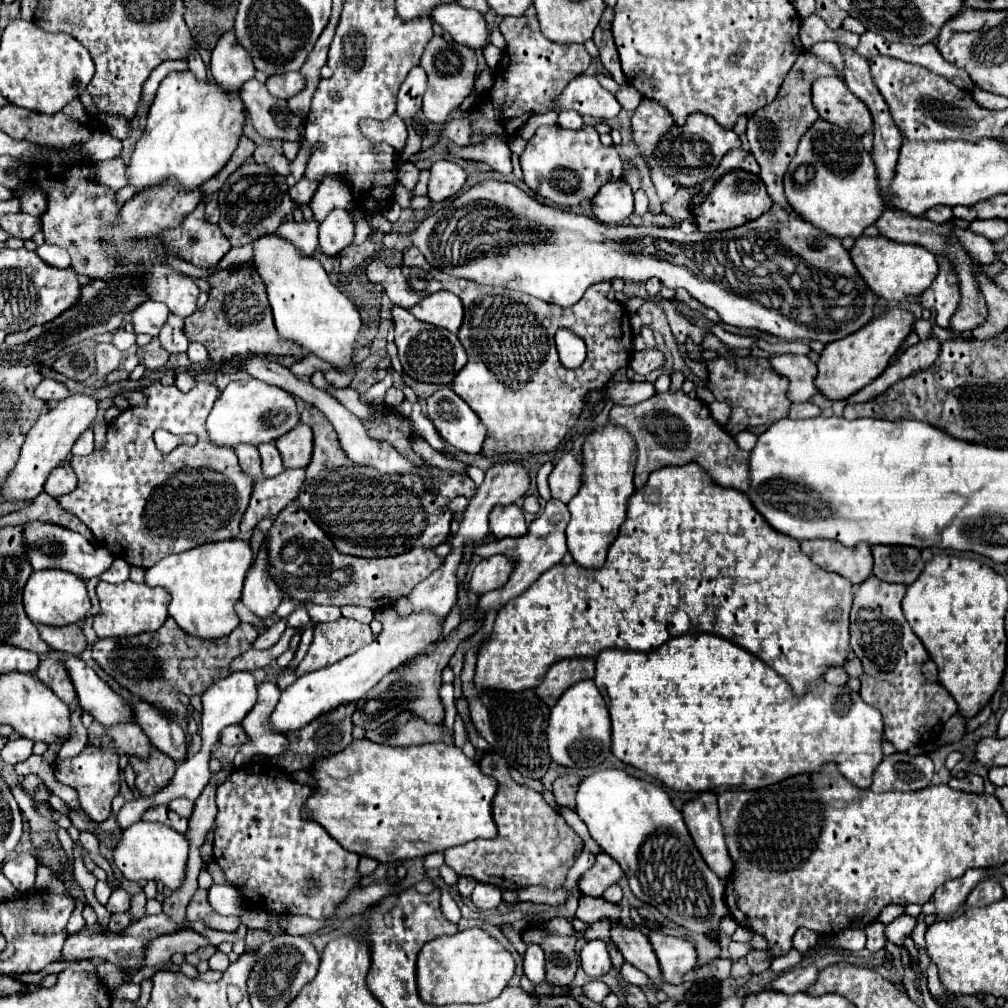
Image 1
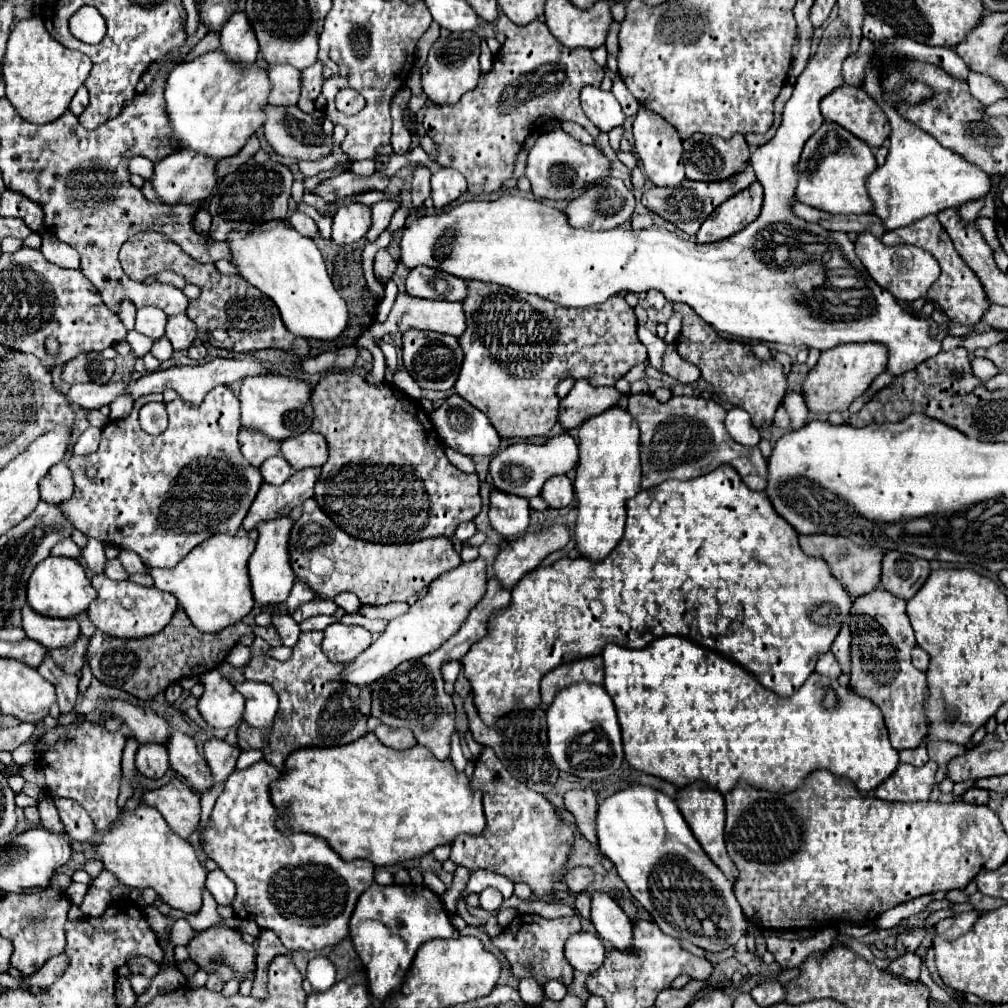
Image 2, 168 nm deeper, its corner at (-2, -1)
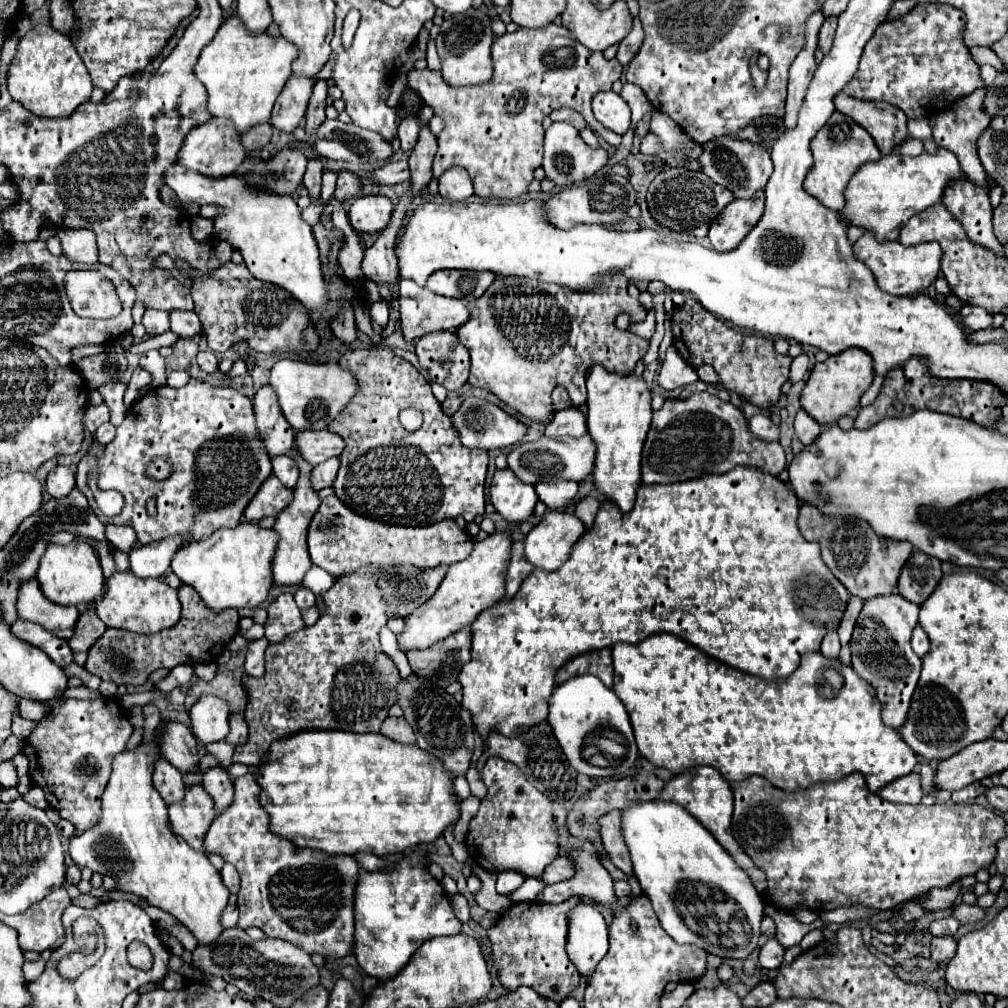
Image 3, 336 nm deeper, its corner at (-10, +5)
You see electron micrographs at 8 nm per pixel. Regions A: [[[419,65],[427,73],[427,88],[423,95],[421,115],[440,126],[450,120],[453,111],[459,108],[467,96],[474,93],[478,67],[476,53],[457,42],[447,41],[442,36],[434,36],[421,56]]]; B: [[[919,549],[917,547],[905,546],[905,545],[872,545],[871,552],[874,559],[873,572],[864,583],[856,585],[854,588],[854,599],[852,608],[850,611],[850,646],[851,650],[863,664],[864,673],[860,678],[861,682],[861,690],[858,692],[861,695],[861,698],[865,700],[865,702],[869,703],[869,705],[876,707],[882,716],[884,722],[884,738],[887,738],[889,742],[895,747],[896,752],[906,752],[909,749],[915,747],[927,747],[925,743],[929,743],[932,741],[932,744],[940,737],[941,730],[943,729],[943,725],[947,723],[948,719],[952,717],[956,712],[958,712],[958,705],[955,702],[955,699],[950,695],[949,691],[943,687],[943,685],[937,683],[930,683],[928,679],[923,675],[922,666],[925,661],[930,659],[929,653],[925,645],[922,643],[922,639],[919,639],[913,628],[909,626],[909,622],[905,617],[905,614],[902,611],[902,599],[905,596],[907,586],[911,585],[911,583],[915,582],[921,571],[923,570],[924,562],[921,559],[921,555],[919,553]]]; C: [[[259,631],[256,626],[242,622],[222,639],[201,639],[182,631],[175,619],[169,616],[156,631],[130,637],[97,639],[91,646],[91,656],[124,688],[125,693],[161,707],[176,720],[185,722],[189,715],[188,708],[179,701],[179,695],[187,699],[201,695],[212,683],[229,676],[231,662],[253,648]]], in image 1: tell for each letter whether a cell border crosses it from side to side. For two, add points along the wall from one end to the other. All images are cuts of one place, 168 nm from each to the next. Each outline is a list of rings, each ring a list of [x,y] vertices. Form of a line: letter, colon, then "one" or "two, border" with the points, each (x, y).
A: one
B: two, border (872, 574), (887, 581), (902, 582), (906, 586)
C: one

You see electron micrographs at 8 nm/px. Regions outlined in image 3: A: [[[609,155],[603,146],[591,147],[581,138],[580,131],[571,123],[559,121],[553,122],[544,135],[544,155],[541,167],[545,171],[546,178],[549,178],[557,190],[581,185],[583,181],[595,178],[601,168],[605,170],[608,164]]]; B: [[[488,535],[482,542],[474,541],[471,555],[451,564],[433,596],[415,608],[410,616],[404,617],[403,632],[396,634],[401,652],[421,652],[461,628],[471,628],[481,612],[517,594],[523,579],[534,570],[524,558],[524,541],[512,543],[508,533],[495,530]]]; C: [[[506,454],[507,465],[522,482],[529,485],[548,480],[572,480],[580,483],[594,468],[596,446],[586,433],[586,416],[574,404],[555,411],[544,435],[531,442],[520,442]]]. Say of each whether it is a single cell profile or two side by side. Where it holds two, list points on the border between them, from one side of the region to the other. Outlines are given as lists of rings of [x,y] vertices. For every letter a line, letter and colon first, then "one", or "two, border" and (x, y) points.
A: one
B: two, border (512, 543), (510, 545), (504, 578), (502, 600)
C: two, border (585, 433), (578, 437), (570, 435), (550, 437), (543, 435)

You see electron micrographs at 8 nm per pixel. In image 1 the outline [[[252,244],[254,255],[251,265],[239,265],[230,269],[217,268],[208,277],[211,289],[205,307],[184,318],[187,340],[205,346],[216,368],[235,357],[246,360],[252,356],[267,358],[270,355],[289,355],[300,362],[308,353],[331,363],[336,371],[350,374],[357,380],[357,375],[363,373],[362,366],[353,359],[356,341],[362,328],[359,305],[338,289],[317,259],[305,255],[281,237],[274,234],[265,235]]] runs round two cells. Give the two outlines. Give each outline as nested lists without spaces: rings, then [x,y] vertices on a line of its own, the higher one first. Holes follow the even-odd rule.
[[[265,235],[252,244],[252,264],[265,282],[274,325],[282,341],[296,343],[305,353],[331,363],[336,371],[357,380],[357,375],[363,373],[362,366],[353,359],[362,328],[359,305],[338,289],[317,259],[305,255],[281,237]]]
[[[254,264],[239,265],[230,269],[217,268],[208,278],[209,286],[211,286],[209,299],[205,307],[184,318],[184,330],[188,341],[201,343],[205,346],[205,349],[209,352],[209,358],[216,368],[235,357],[246,360],[252,356],[267,358],[270,355],[281,357],[289,355],[289,357],[297,359],[298,362],[304,359],[306,353],[302,350],[302,347],[297,346],[294,342],[282,341],[279,332],[276,330],[265,282],[263,282],[263,278],[257,272]]]

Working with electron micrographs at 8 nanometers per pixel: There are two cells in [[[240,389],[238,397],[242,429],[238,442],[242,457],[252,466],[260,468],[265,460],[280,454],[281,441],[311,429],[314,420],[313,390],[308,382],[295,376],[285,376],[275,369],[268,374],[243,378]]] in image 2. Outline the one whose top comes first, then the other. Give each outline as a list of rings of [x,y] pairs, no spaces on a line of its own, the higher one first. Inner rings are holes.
[[[273,369],[268,374],[243,378],[238,394],[241,425],[262,432],[271,440],[283,441],[311,429],[314,420],[313,390],[308,382],[295,376],[285,376]]]
[[[242,427],[238,434],[238,442],[242,457],[252,466],[260,468],[265,460],[280,454],[281,441],[271,440],[262,432],[248,427]]]

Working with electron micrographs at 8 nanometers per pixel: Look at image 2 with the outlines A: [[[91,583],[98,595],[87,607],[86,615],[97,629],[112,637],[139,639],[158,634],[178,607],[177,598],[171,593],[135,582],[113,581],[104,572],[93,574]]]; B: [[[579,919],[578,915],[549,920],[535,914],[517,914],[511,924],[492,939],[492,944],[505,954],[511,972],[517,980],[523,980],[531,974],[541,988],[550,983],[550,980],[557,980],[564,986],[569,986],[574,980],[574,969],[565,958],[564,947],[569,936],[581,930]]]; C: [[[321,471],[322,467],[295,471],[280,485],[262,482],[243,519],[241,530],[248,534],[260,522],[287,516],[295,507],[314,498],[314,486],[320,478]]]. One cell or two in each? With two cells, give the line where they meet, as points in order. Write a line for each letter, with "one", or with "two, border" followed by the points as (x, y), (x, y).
A: one
B: one
C: one

